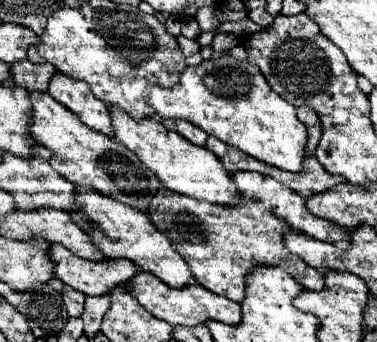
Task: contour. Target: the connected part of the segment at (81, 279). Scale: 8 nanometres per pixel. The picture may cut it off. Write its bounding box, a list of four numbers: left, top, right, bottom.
[50,245,138,297]

